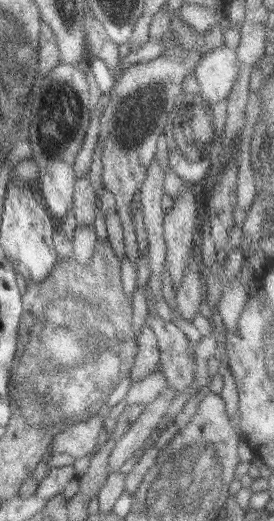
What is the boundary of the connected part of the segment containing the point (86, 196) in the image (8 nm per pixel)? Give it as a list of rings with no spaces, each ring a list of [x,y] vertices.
[[[87,173],[75,179],[72,190],[72,213],[75,217],[75,227],[79,225],[93,225],[95,208],[95,194],[93,185]]]

